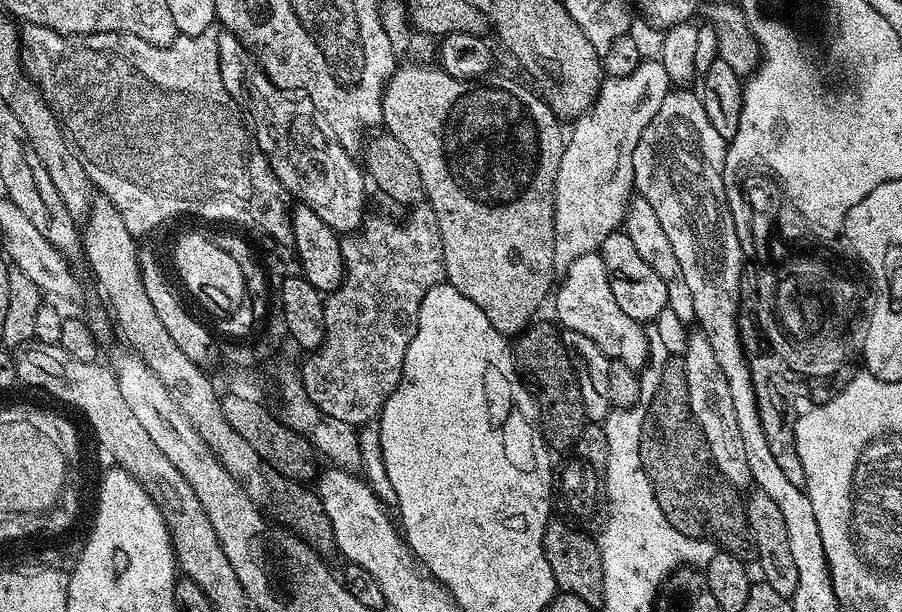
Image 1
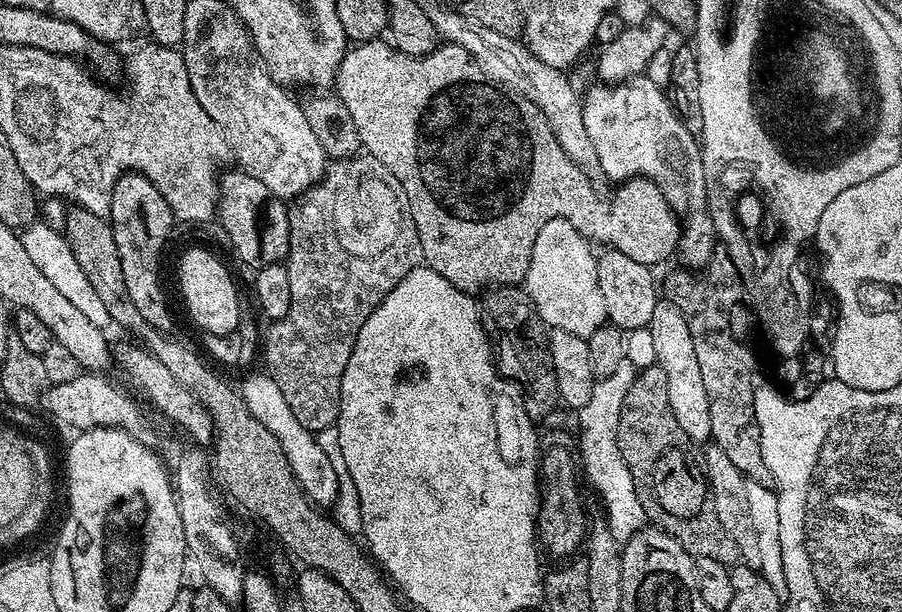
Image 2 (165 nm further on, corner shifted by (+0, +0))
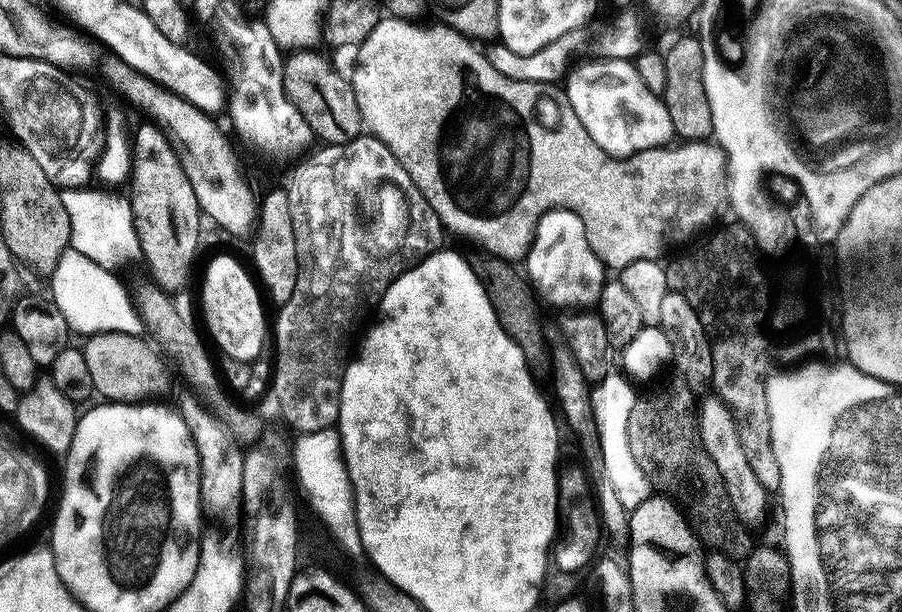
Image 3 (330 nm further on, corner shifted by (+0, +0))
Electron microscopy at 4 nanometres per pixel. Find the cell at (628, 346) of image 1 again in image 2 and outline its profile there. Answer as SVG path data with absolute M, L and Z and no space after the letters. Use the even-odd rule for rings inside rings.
M557 218L542 226L542 234L538 234L538 242L532 251L526 290L549 325L587 338L609 323L610 317L608 303L600 289L597 253L592 253L583 234L572 224L575 223L571 219Z

